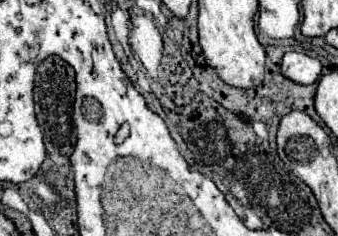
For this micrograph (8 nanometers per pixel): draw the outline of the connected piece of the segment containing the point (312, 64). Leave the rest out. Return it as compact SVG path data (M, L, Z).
M286 52L282 58L282 72L296 84L314 84L322 74L322 64L314 56Z

